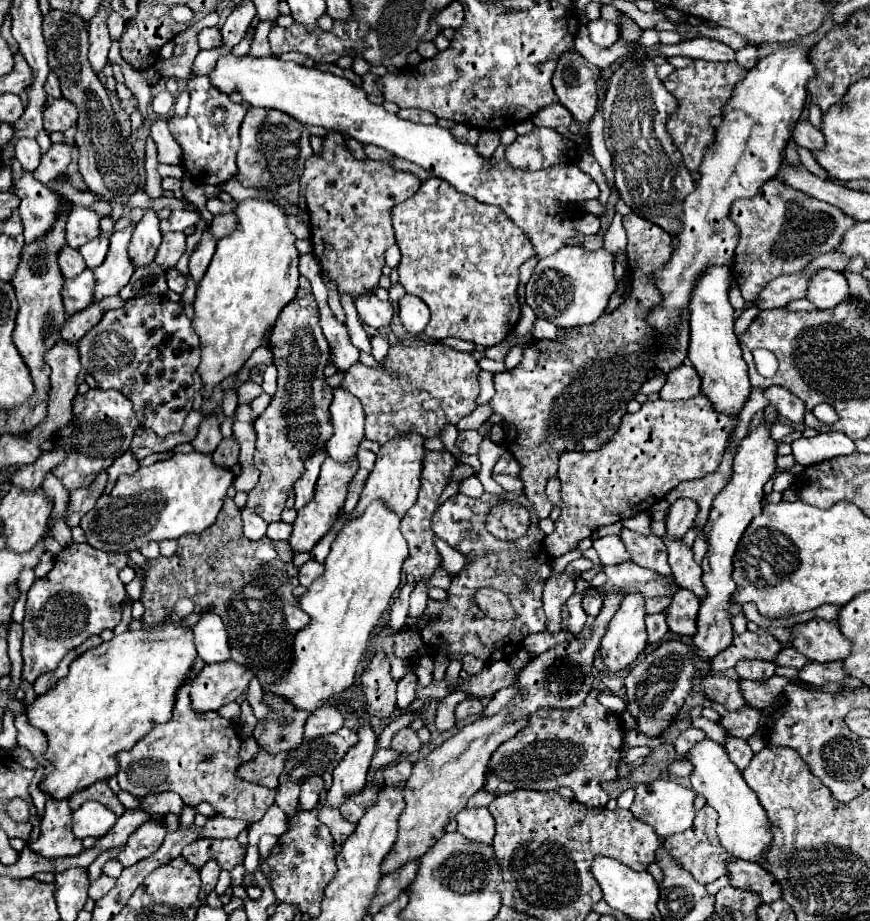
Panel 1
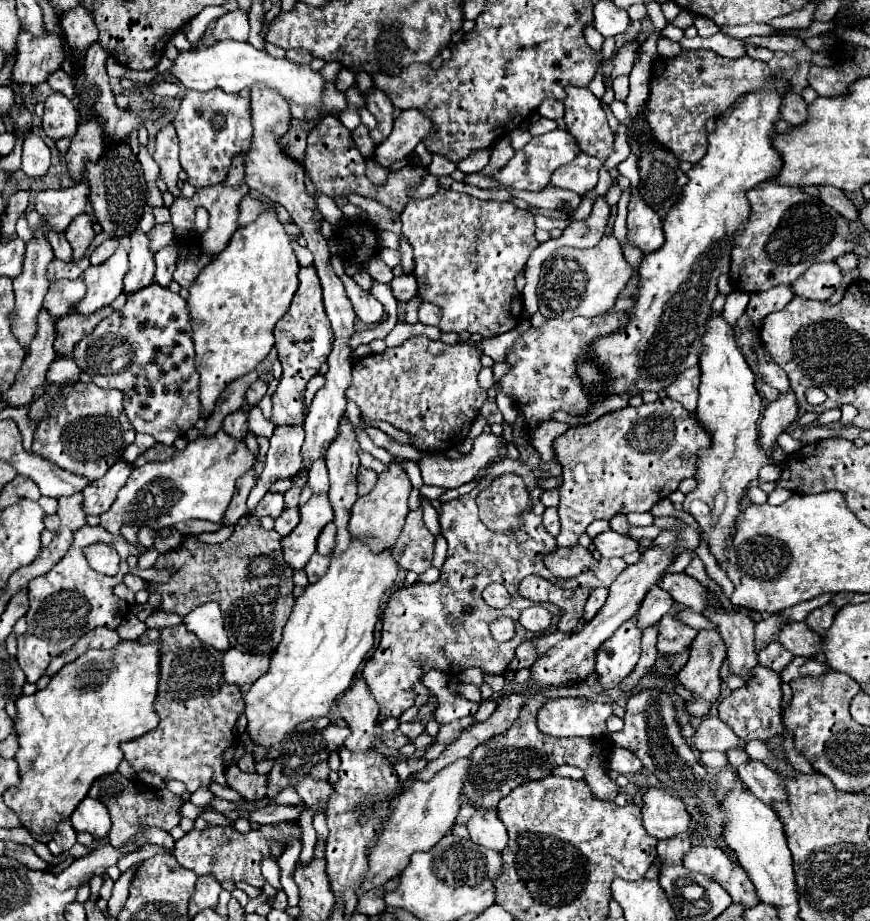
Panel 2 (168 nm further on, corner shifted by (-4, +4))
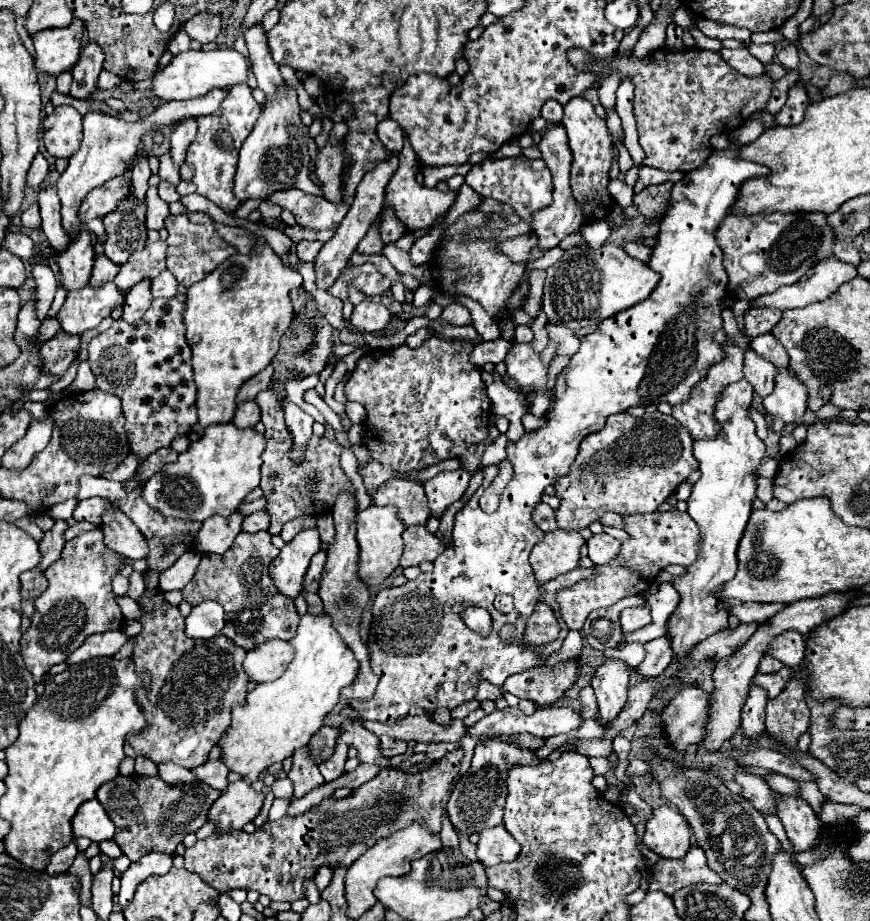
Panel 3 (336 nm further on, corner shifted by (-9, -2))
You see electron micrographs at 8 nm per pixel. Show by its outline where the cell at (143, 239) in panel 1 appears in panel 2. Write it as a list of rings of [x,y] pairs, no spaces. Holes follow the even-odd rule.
[[[136,230],[130,236],[130,270],[124,278],[124,292],[132,294],[150,286],[154,280],[154,252],[150,250],[150,238],[146,232]]]

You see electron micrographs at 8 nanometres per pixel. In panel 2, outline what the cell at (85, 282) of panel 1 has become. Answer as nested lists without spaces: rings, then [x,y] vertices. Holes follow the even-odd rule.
[[[82,278],[76,280],[56,280],[56,288],[52,286],[44,298],[44,306],[56,314],[56,318],[74,310],[74,306],[84,298],[86,284]]]

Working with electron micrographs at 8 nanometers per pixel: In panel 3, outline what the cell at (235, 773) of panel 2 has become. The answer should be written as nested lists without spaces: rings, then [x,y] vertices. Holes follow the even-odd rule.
[[[245,780],[233,782],[221,794],[221,798],[209,808],[209,822],[215,824],[217,834],[225,834],[229,830],[241,830],[247,822],[251,822],[261,806],[263,792],[255,792]]]

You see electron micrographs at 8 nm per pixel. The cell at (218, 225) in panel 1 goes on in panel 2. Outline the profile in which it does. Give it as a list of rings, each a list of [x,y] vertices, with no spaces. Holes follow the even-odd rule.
[[[244,196],[244,198],[240,200],[238,224],[240,224],[240,226],[246,226],[246,224],[254,222],[254,220],[258,218],[258,214],[260,214],[262,210],[266,210],[266,208],[268,208],[268,206],[262,204],[260,200],[256,200],[256,198],[252,198],[252,196]]]

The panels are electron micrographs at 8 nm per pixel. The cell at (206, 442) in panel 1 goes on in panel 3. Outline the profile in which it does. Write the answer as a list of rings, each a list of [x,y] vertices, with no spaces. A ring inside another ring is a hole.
[[[269,364],[267,368],[263,368],[257,376],[253,376],[253,378],[249,378],[245,384],[243,384],[243,388],[241,388],[241,392],[239,392],[239,402],[245,402],[245,400],[253,400],[259,392],[263,392],[263,390],[267,390],[269,388],[269,384],[271,384],[271,376],[273,376],[273,366]]]

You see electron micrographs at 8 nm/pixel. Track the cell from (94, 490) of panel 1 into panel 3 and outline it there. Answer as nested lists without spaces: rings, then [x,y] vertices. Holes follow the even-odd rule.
[[[57,520],[55,526],[49,532],[45,532],[45,538],[39,542],[39,552],[41,552],[39,568],[41,570],[47,570],[49,564],[53,564],[61,556],[61,550],[65,546],[65,542],[63,542],[65,528],[67,528],[67,522],[65,520]]]

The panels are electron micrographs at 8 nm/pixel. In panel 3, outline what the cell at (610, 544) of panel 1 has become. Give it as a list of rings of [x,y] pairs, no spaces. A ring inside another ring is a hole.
[[[593,534],[589,540],[587,540],[587,548],[589,548],[589,558],[595,562],[595,564],[605,564],[609,562],[615,554],[617,554],[617,546],[621,546],[619,540],[615,540],[613,536],[609,534]]]

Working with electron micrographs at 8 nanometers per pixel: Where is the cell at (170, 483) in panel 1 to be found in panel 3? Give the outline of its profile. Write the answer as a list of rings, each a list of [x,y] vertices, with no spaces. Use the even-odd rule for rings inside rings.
[[[213,424],[205,434],[189,444],[189,450],[179,454],[177,462],[165,464],[161,472],[143,486],[145,502],[163,516],[181,520],[207,520],[209,516],[229,516],[237,510],[243,498],[259,486],[261,452],[265,438],[255,428],[237,428],[235,424]]]

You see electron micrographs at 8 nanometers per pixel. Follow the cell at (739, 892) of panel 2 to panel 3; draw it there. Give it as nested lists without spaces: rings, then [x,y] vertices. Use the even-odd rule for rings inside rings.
[[[691,846],[687,856],[681,860],[657,860],[655,864],[649,866],[649,872],[651,872],[649,892],[661,890],[667,896],[673,896],[677,890],[689,884],[697,884],[697,882],[719,884],[721,882],[717,872],[713,872],[705,864],[705,854],[701,852],[699,846]]]

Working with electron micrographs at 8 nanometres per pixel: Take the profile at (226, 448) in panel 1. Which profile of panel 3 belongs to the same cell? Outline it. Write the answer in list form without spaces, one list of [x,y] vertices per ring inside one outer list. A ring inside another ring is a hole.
[[[247,400],[247,402],[237,404],[233,424],[239,428],[249,428],[249,426],[255,426],[259,422],[259,418],[261,418],[261,408],[257,406],[255,400]]]

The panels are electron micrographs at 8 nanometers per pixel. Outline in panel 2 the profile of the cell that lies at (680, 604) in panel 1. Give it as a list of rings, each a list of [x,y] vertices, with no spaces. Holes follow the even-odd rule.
[[[674,604],[660,620],[660,636],[658,636],[658,646],[656,646],[660,656],[670,656],[670,654],[686,650],[698,634],[696,628],[690,628],[678,618],[680,610],[684,610],[684,606]]]

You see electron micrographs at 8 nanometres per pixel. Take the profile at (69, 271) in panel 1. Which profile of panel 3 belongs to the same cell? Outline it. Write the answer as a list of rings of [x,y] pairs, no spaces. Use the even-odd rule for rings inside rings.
[[[45,186],[39,190],[39,206],[41,206],[41,228],[51,244],[51,248],[55,248],[57,252],[65,252],[65,246],[69,246],[69,236],[65,236],[63,228],[61,228],[61,214],[59,214],[59,196],[57,196],[57,188],[55,186]]]

